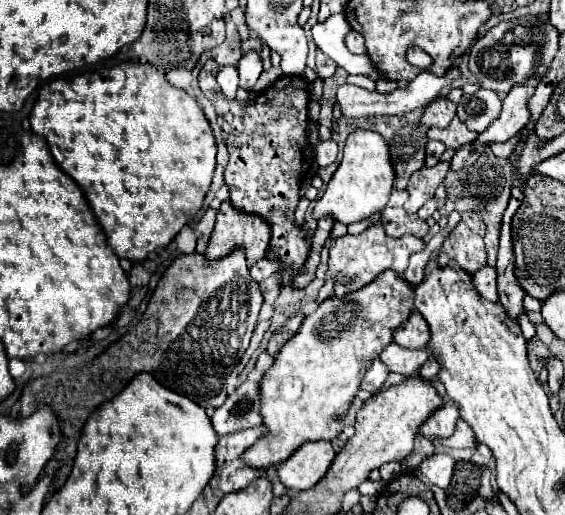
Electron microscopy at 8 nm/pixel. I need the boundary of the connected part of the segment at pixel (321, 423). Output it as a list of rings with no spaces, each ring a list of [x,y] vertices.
[[[384,270],[362,290],[342,298],[332,296],[304,318],[298,334],[286,342],[262,378],[262,418],[270,432],[242,454],[246,464],[268,468],[284,462],[306,442],[334,440],[342,432],[342,420],[360,390],[362,374],[392,342],[394,330],[412,314],[414,290],[404,276]]]

